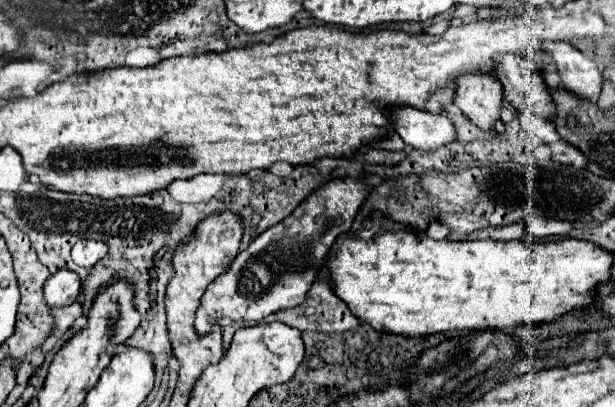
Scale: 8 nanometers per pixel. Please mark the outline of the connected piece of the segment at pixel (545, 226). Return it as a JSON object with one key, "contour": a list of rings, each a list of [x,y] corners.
{"contour":[[[528,215],[526,219],[526,229],[536,235],[536,237],[554,237],[554,235],[566,235],[572,225],[568,221],[560,219],[548,219],[542,215]]]}

